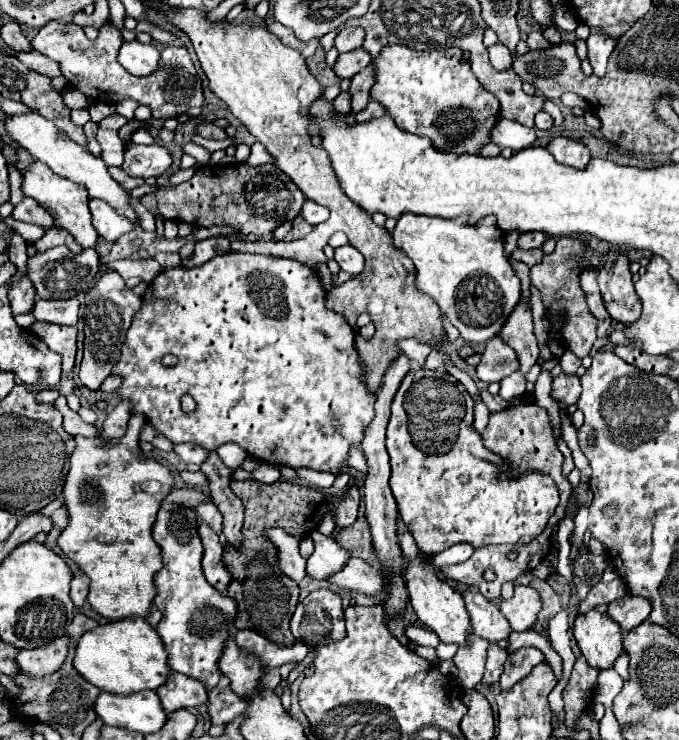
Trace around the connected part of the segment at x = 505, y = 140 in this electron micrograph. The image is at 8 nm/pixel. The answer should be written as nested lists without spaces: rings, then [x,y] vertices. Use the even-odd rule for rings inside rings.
[[[497,118],[497,124],[495,128],[491,128],[489,136],[491,142],[497,144],[499,148],[509,146],[511,150],[529,148],[537,138],[533,128],[525,128],[523,124],[515,124],[515,120],[505,120],[505,118]]]

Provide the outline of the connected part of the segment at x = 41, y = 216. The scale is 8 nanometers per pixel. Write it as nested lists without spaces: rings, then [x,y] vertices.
[[[23,196],[23,200],[13,208],[13,214],[11,214],[15,220],[21,220],[21,222],[31,222],[31,224],[39,224],[43,228],[49,228],[53,226],[53,220],[51,216],[35,202],[31,200],[29,196]]]

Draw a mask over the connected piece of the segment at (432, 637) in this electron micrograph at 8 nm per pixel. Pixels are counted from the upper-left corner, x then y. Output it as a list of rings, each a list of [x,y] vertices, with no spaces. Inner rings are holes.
[[[411,626],[411,634],[407,634],[411,642],[419,644],[419,646],[431,646],[431,648],[437,648],[441,644],[441,638],[433,632],[433,630],[427,630],[427,628],[419,628],[419,626]]]

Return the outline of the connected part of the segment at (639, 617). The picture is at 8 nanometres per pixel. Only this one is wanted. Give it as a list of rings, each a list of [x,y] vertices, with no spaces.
[[[625,594],[623,598],[607,606],[607,616],[613,618],[625,632],[639,626],[649,616],[649,612],[651,612],[649,600],[631,594]]]

